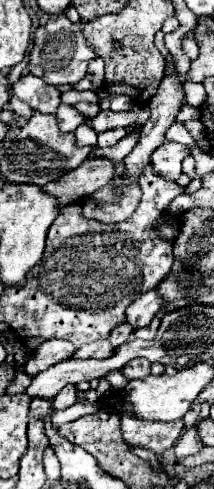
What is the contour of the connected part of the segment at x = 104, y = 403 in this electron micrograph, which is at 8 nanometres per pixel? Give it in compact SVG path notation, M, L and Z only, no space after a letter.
M118 392L108 394L106 398L100 398L98 404L100 404L100 408L112 408L112 410L120 412L124 440L132 448L140 446L140 448L146 448L154 454L162 454L168 448L172 448L178 442L178 438L182 436L184 420L174 420L174 422L140 420L132 412L132 406Z

